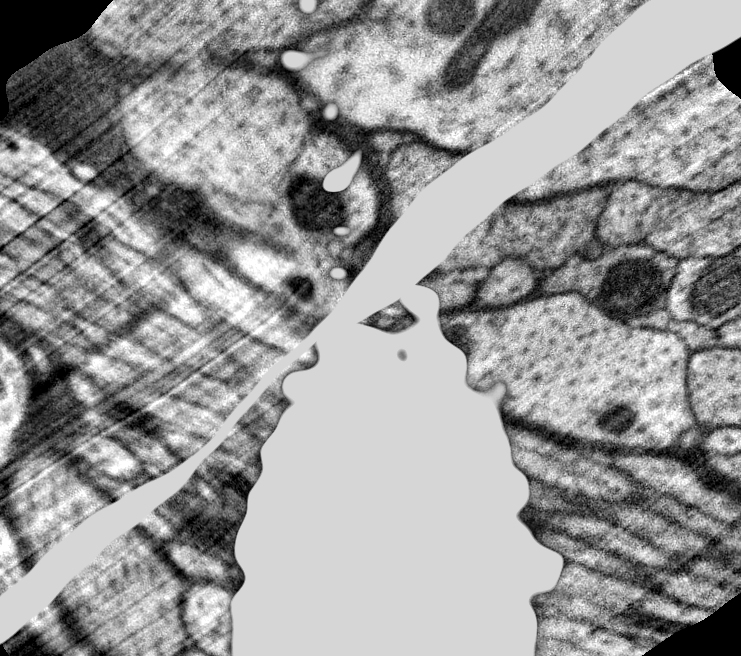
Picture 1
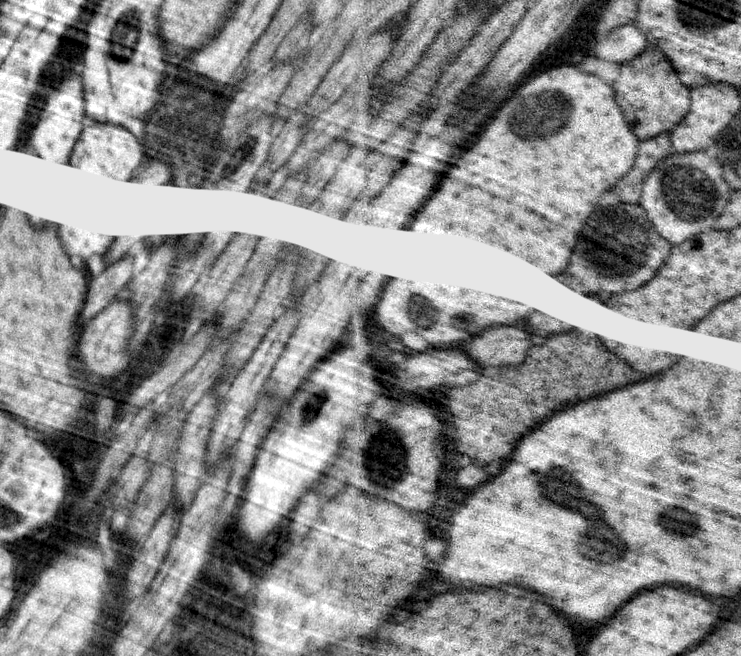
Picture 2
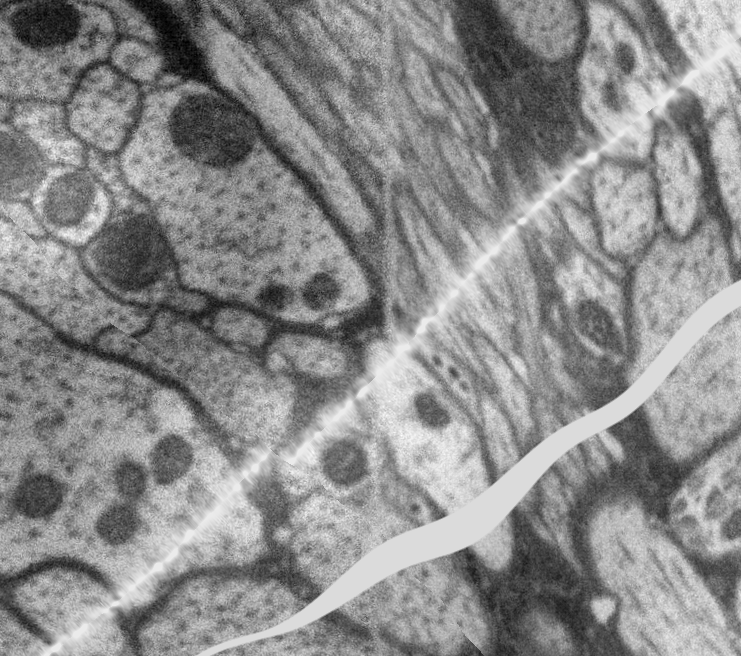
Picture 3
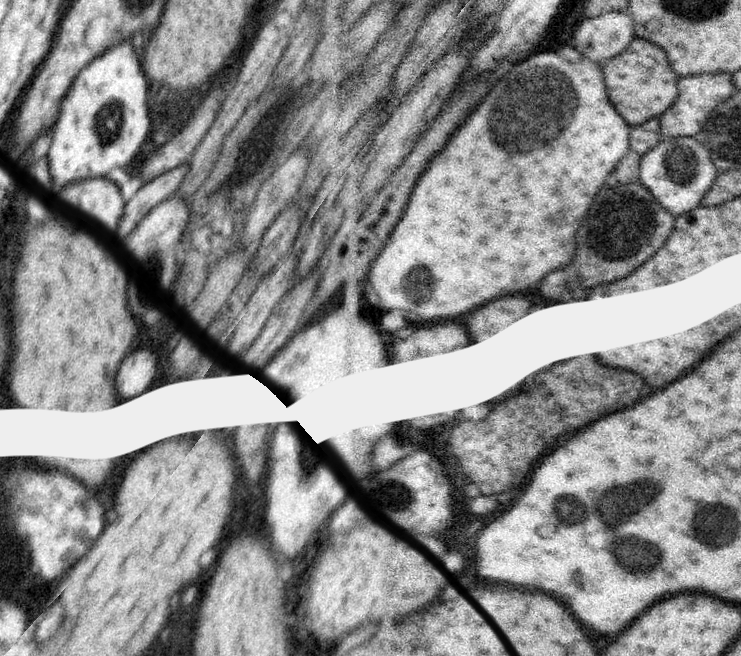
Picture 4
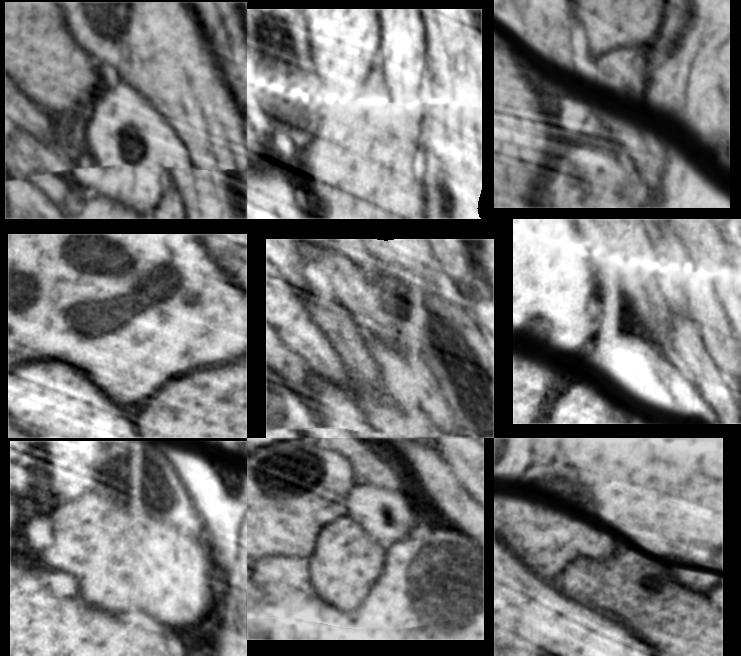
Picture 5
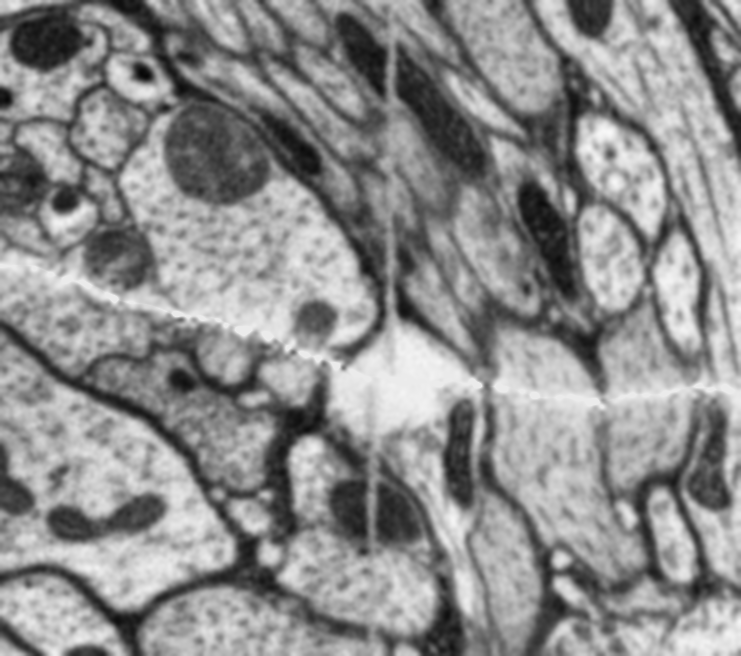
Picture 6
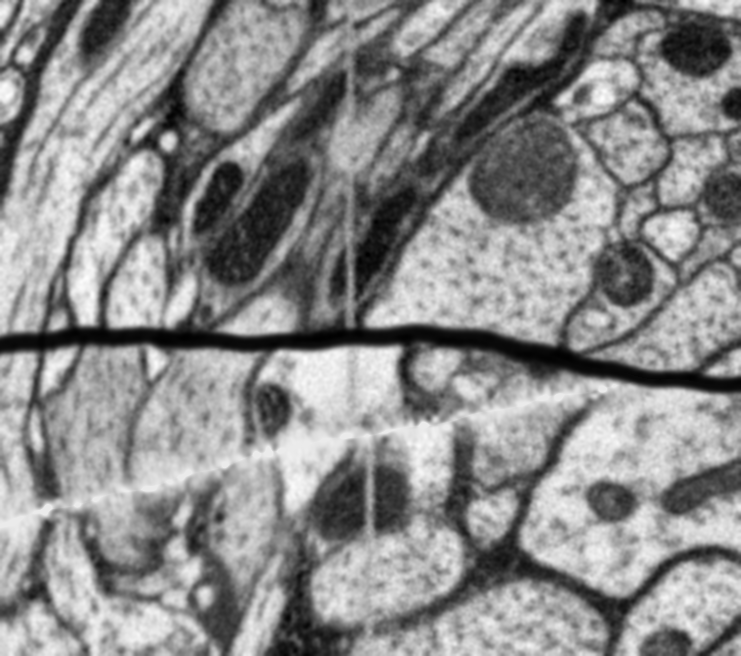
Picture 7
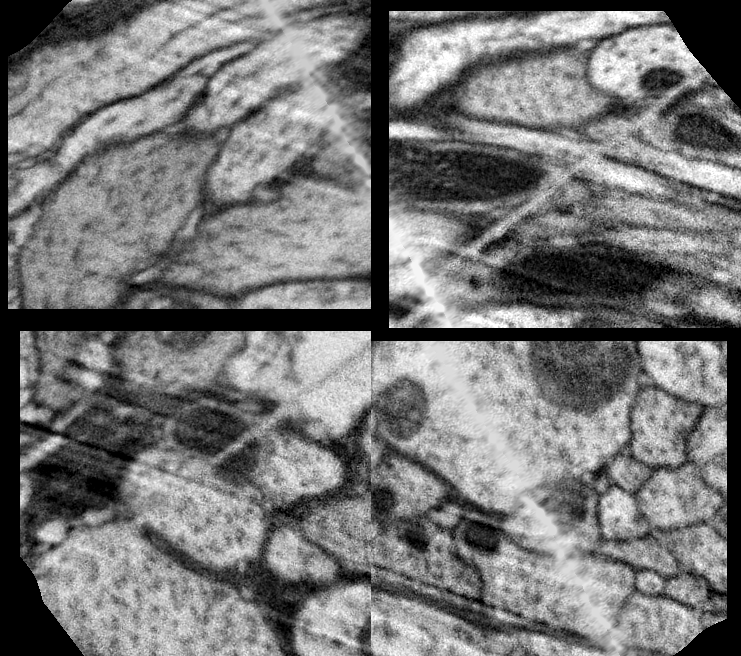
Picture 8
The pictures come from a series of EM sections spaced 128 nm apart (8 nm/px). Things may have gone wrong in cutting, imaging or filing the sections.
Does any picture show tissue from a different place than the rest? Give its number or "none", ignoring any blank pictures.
none

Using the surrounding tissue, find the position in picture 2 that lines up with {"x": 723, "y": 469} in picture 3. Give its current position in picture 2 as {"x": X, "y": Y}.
{"x": 21, "y": 461}

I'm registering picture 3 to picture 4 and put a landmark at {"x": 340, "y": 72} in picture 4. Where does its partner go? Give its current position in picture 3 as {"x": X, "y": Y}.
{"x": 379, "y": 62}

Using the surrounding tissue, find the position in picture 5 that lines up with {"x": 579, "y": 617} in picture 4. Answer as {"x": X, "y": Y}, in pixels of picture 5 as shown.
{"x": 159, "y": 389}

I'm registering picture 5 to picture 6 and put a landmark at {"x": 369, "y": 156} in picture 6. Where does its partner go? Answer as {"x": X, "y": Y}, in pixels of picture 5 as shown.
{"x": 392, "y": 410}

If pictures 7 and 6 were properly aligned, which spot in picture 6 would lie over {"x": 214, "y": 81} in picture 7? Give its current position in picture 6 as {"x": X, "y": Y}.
{"x": 527, "y": 74}

